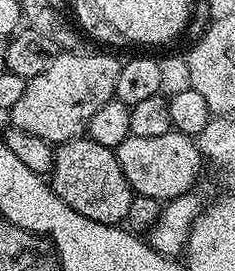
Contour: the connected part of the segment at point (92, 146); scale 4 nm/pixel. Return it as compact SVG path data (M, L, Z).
M80 137L60 144L54 150L53 172L50 185L57 197L81 215L104 225L122 224L135 195L122 168L119 167L116 152L102 147L88 137Z

